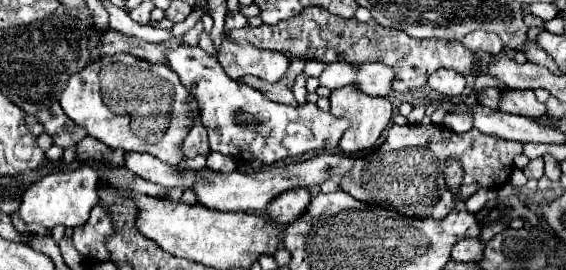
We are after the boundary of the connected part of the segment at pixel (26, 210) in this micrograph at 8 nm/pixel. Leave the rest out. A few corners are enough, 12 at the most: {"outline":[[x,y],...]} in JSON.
{"outline":[[88,166],[44,176],[20,218],[52,230],[82,226],[98,204]]}

